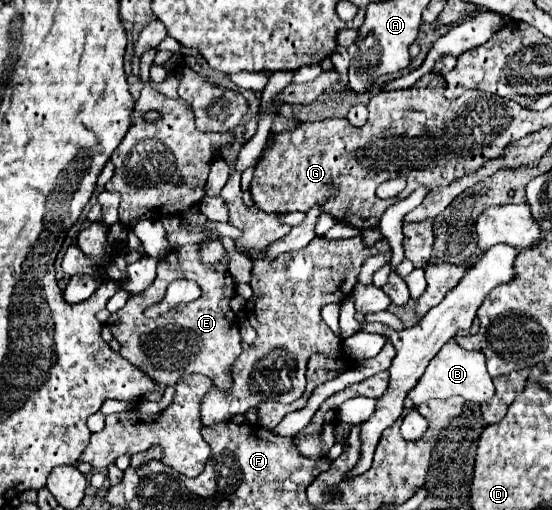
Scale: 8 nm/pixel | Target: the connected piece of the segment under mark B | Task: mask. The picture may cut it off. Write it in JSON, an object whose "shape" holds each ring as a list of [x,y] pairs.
{"shape":[[[448,340],[440,354],[432,360],[432,364],[426,368],[422,378],[416,382],[416,386],[408,392],[408,398],[414,404],[426,402],[430,398],[452,398],[452,396],[462,396],[464,400],[470,402],[486,402],[494,396],[494,384],[492,378],[486,370],[486,358],[482,352],[470,352],[464,350],[456,344],[456,340]]]}

